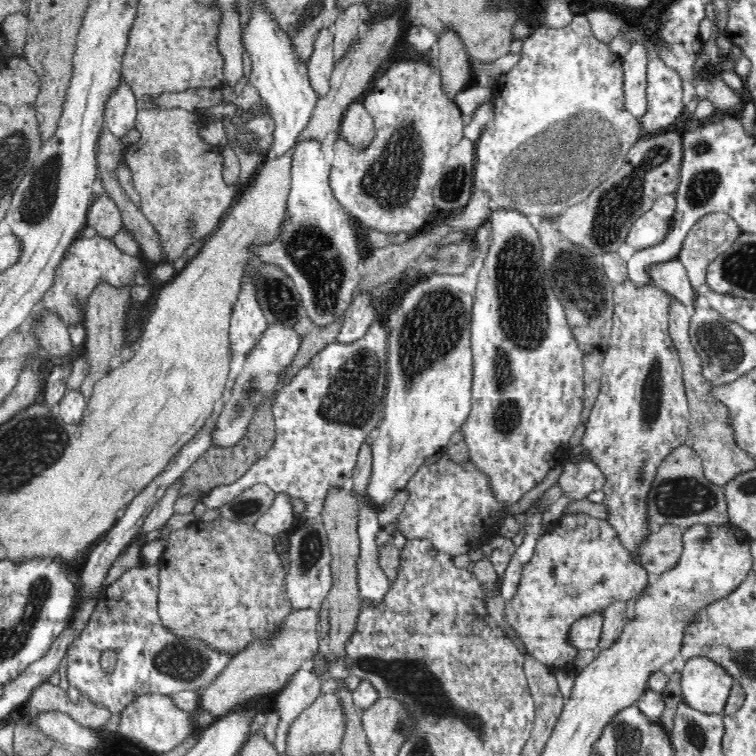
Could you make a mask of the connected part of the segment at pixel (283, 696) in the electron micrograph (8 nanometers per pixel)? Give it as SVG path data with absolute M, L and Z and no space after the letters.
M307 663L292 675L283 689L275 693L274 709L279 716L275 741L279 747L283 748L286 744L290 724L298 718L298 714L321 696L320 682L323 680L322 674L312 672Z

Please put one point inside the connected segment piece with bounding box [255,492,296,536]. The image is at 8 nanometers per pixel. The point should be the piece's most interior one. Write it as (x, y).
(279, 517)

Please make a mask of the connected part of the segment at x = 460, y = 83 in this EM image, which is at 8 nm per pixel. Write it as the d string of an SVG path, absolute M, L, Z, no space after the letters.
M448 29L438 35L438 71L445 94L454 101L456 95L466 90L471 82L468 54L456 31Z

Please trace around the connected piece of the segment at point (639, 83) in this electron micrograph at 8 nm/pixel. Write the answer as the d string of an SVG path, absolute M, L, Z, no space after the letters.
M636 42L622 58L624 87L624 106L632 117L646 114L646 87L647 80L647 52L643 50L643 43Z

